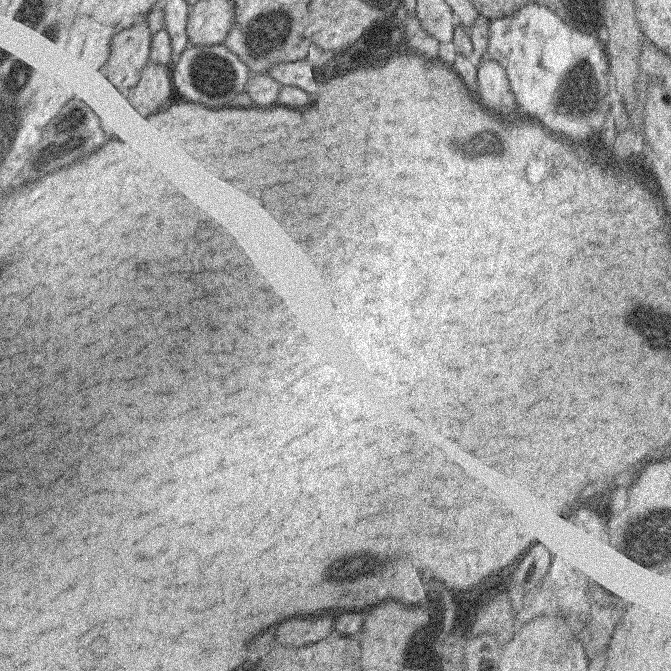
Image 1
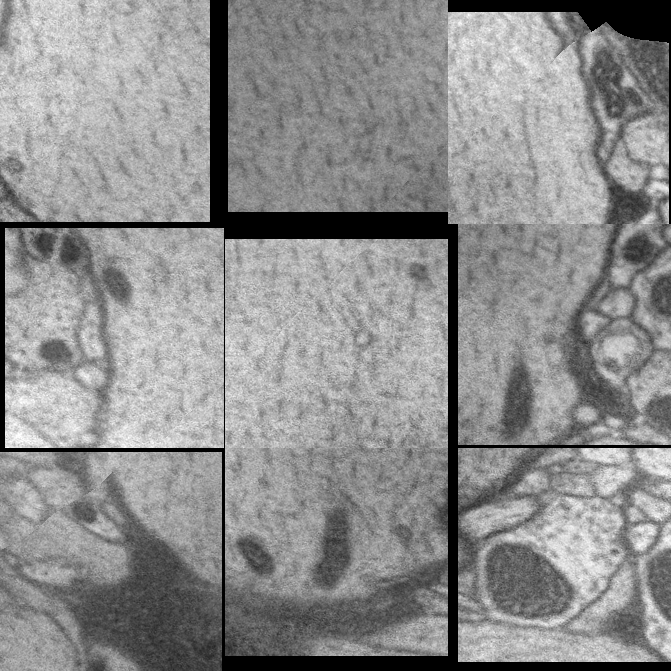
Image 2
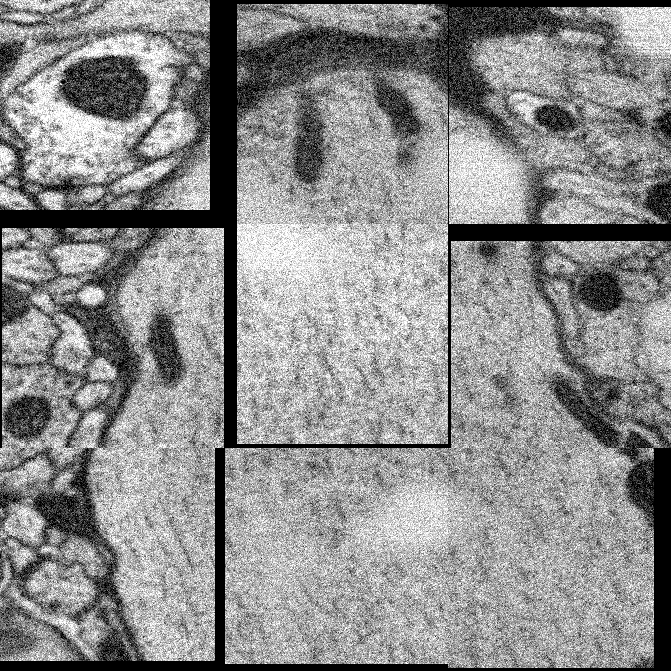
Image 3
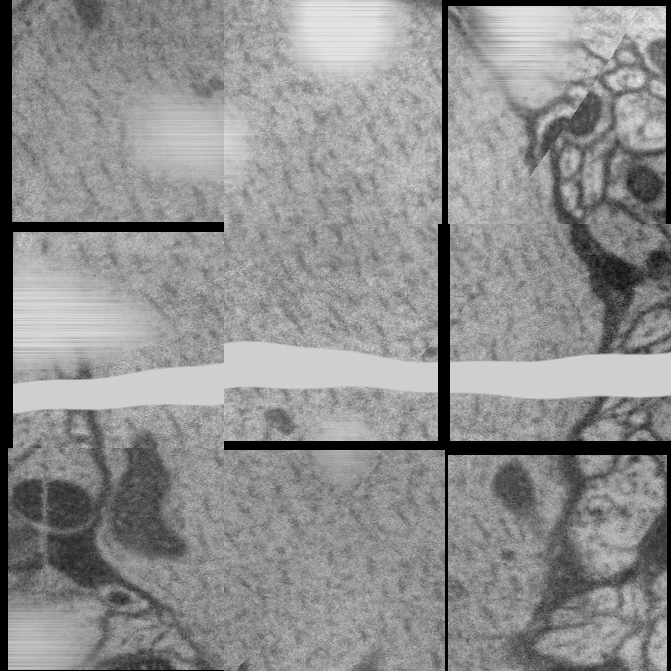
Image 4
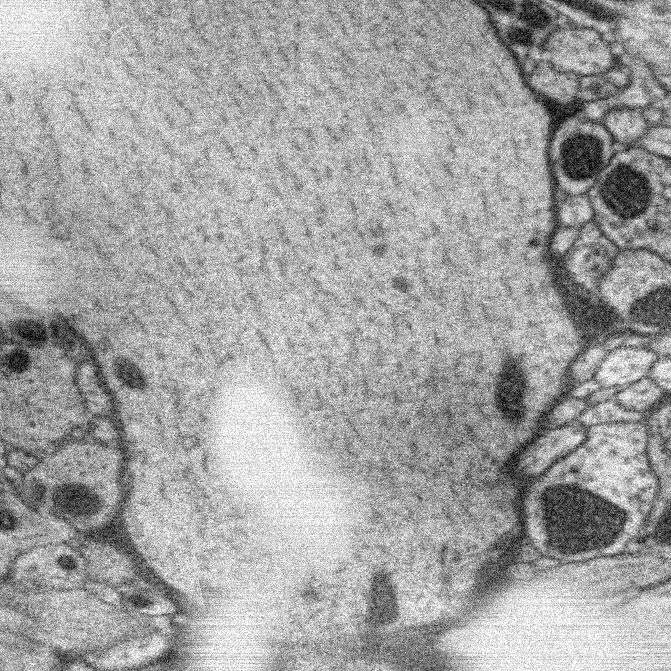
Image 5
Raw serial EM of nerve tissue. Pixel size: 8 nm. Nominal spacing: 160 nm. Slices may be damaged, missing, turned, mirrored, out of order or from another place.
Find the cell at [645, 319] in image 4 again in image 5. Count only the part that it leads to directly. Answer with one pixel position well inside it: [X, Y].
[625, 366]

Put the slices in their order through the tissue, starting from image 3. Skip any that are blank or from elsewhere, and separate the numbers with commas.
3, 2, 5, 1, 4

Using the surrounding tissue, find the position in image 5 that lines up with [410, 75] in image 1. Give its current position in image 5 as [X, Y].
[569, 345]

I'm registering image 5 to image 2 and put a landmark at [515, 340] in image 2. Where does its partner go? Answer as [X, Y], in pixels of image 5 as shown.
[490, 289]

